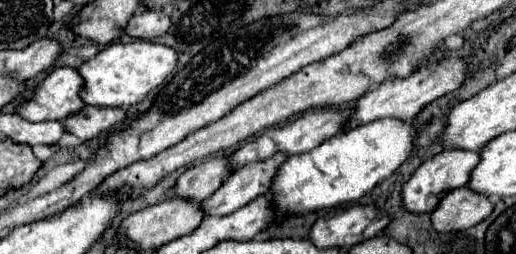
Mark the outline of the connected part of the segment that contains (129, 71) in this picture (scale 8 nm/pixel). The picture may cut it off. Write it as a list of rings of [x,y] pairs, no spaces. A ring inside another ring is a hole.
[[[147,40],[117,42],[109,48],[97,52],[95,58],[83,62],[77,72],[83,78],[81,100],[89,106],[131,106],[141,102],[153,88],[157,88],[175,68],[177,52],[163,44],[153,44]]]

